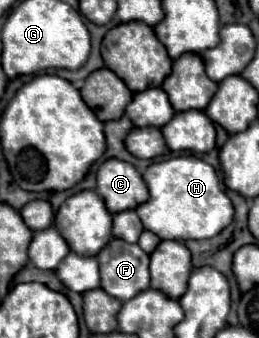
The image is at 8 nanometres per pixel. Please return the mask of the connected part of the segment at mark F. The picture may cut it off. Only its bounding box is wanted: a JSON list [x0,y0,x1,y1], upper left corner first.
[97,237,149,301]

